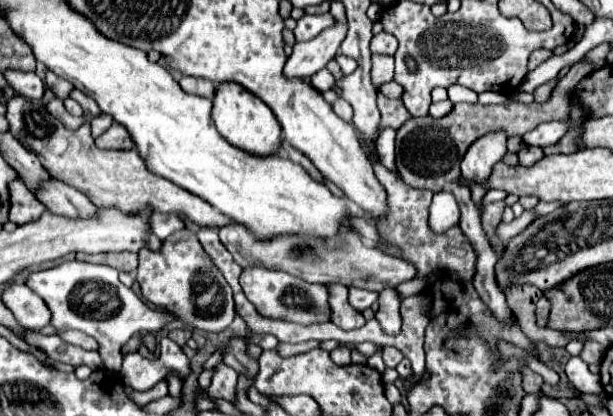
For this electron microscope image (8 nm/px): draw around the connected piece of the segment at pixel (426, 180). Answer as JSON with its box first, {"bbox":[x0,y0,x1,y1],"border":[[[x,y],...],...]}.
{"bbox":[397,63,593,191],"border":[[[575,63],[569,73],[557,81],[553,95],[549,101],[541,103],[531,103],[535,107],[535,113],[527,113],[527,105],[517,103],[517,101],[507,101],[503,105],[471,105],[471,103],[457,103],[453,111],[441,119],[433,117],[413,117],[409,119],[399,131],[397,131],[397,169],[401,179],[411,185],[411,187],[423,187],[429,191],[441,191],[447,183],[459,177],[459,163],[467,151],[467,147],[479,139],[481,135],[495,131],[495,129],[505,129],[507,135],[523,135],[529,129],[537,127],[543,121],[555,121],[555,119],[567,119],[567,101],[569,93],[573,91],[573,85],[579,83],[585,75],[589,75],[593,67],[589,63]]]}

